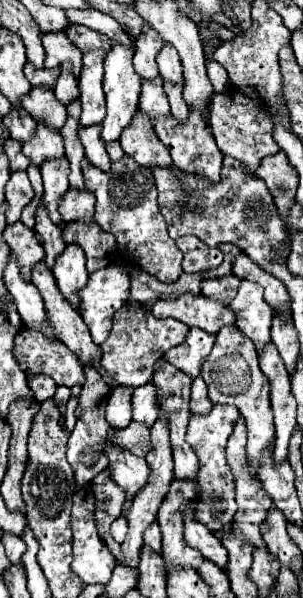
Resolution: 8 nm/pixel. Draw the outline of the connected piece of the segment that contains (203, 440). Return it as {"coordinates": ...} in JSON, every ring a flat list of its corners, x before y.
{"coordinates":[[214,404,208,414,192,414,186,440,194,448,198,460,200,460,200,472,198,472,198,484,202,490,200,502,196,504,196,520,206,524,212,532,222,530,236,512,236,500,234,500,234,480,230,474,230,468,226,464,226,442,234,432,234,424,240,420,240,412,236,406,230,404]]}

